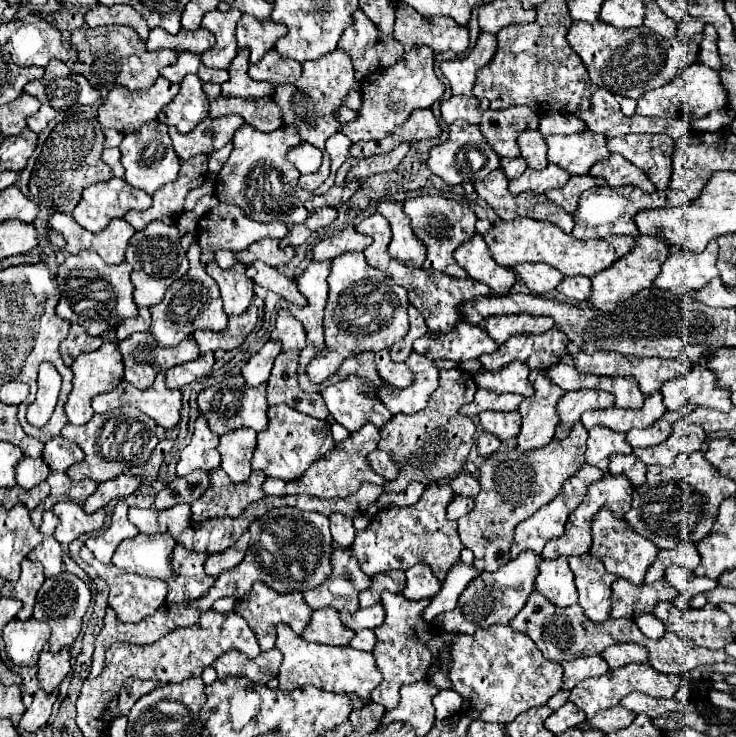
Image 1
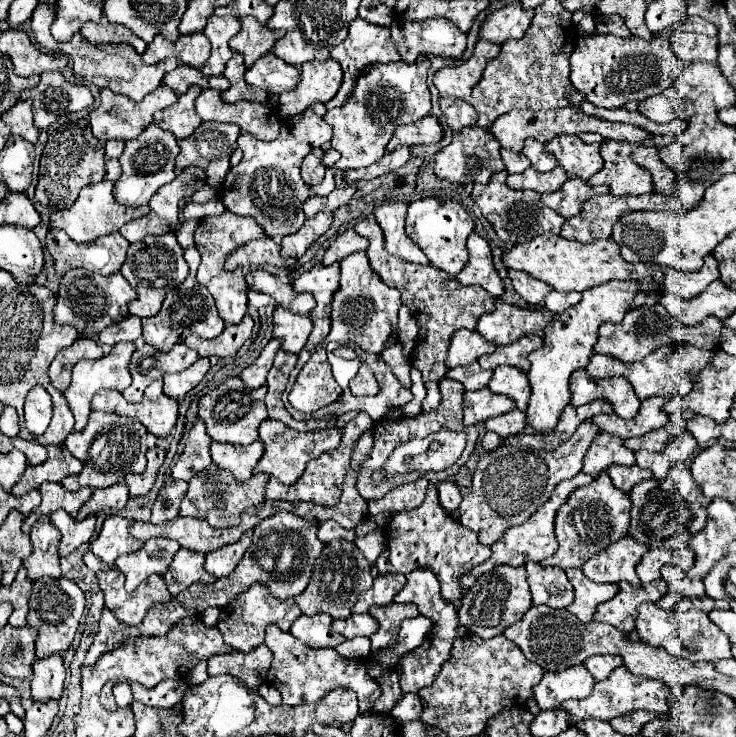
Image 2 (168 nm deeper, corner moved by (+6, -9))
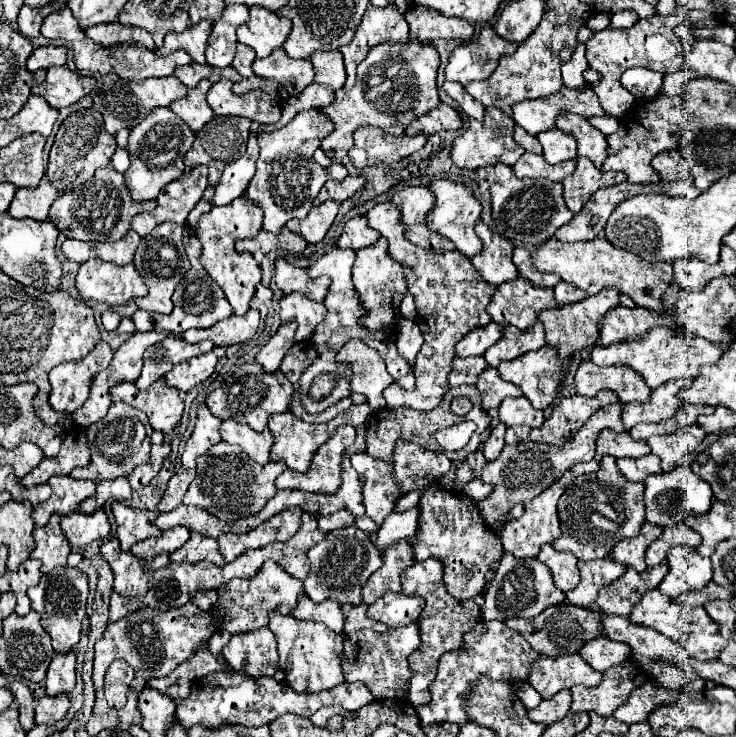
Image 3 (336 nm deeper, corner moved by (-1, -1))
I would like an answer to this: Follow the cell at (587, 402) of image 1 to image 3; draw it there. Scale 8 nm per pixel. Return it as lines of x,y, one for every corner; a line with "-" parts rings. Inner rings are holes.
601,390
597,396
569,396
561,398
561,402
553,408
549,420
543,422
541,428
530,428
528,426
511,426
505,434
506,444
517,444
517,442
543,442
561,448
575,432
585,424
585,420
599,410
601,406
619,402
615,392

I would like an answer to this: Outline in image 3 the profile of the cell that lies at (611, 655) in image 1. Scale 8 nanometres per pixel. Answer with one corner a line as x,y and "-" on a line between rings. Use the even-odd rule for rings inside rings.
599,636
597,640
589,640
587,644
583,644
579,654
591,668
605,672
615,664
623,664
631,656
631,648
627,648
627,644
609,640
607,636

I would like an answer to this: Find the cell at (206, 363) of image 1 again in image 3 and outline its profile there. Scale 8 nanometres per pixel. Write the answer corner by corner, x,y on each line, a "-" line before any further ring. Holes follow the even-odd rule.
209,352
209,354
203,354
203,356
191,358
183,364
177,364
165,376
165,380
173,388
177,388
181,392
189,392
193,386
201,384
203,380
207,380
213,374
215,364
217,364
217,356
213,352

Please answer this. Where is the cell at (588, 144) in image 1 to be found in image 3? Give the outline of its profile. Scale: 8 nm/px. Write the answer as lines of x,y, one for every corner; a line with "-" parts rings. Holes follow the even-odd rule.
571,112
569,114
559,114
557,128
575,136
575,140
579,144
579,156
587,156
597,168
603,164
603,160
607,158
605,136
597,128
593,128
587,122
587,118
575,116

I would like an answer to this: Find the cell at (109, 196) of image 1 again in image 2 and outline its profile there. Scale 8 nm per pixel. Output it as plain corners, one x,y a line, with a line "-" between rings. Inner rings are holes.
102,180
98,184
88,184
80,190
80,196
76,198
74,206
68,208
68,210
60,210
60,212
52,212
50,216
50,226
52,228
60,228
64,230
74,242
92,242
96,240
98,236
104,236
104,234
112,234
116,230
120,230
124,224
136,220
136,218
142,218
150,212
148,206
140,206
140,208
128,208
128,206
122,206
116,202
114,194
114,184
108,182
108,180

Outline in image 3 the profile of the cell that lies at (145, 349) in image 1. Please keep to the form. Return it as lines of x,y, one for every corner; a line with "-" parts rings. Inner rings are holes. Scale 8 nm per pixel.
167,338
151,348
147,348
145,352
145,364
143,364
143,372
137,378
137,388
145,390
149,388
155,380
163,378
175,364
181,364
193,356
201,356
205,352
211,352
215,348
215,344
211,344
211,340
205,342
197,342
197,344
189,344
185,340
177,340
177,338

